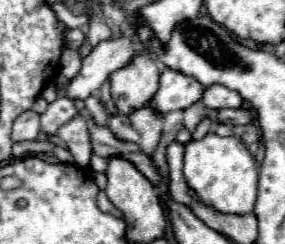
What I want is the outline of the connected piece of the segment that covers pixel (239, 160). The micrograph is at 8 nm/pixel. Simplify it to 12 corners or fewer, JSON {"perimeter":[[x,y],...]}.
{"perimeter":[[236,136],[184,144],[184,178],[200,202],[248,214],[258,164]]}

